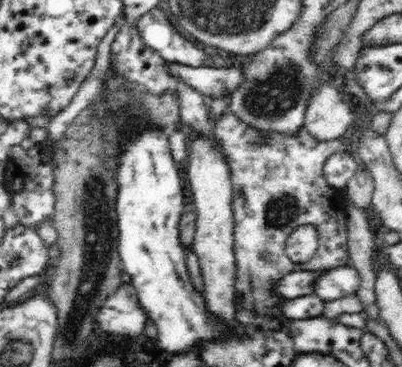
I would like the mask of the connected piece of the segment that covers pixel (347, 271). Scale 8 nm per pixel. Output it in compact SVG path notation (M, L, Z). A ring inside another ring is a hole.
M339 267L326 271L313 286L315 294L324 302L344 299L349 295L357 295L362 284L360 273L353 267Z

